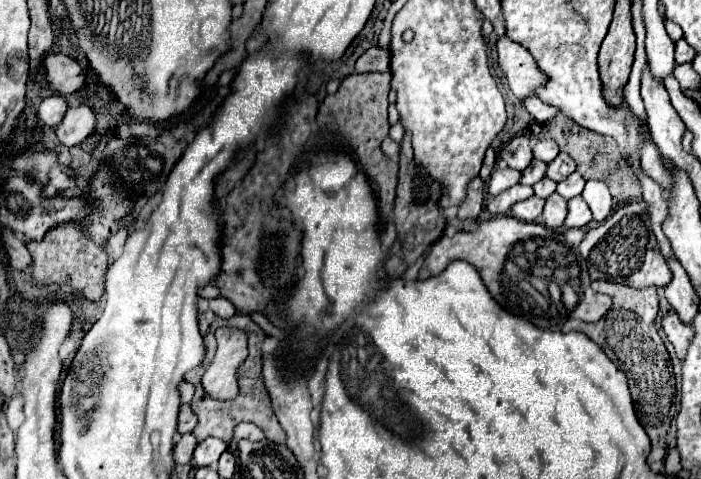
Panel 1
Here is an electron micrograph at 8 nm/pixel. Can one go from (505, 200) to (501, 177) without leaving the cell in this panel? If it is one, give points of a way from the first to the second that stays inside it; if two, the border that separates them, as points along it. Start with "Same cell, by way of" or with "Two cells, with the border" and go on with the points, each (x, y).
Two cells, with the border (487, 197), (498, 196), (499, 194), (501, 194), (503, 190), (507, 190), (507, 188), (511, 188), (511, 186), (515, 186), (515, 184), (519, 183)

